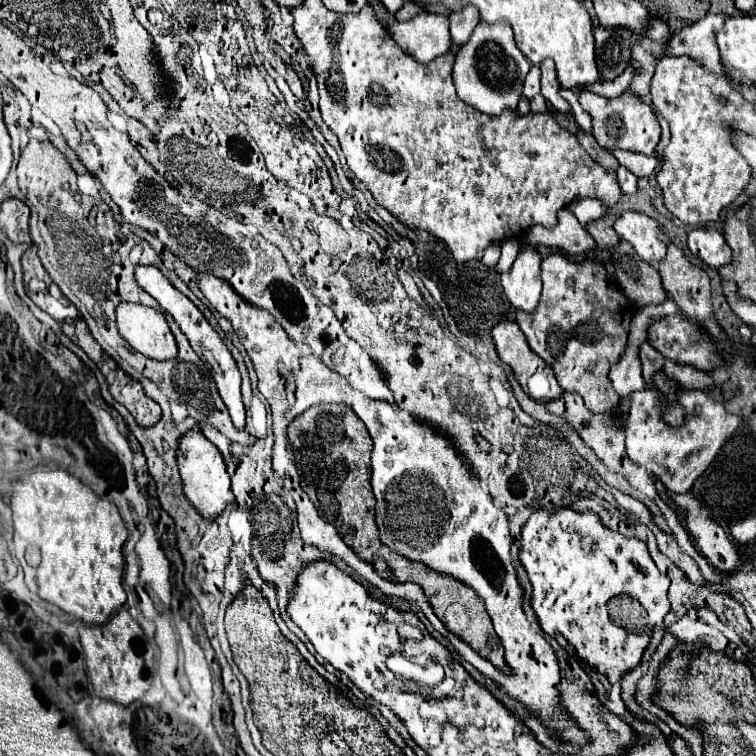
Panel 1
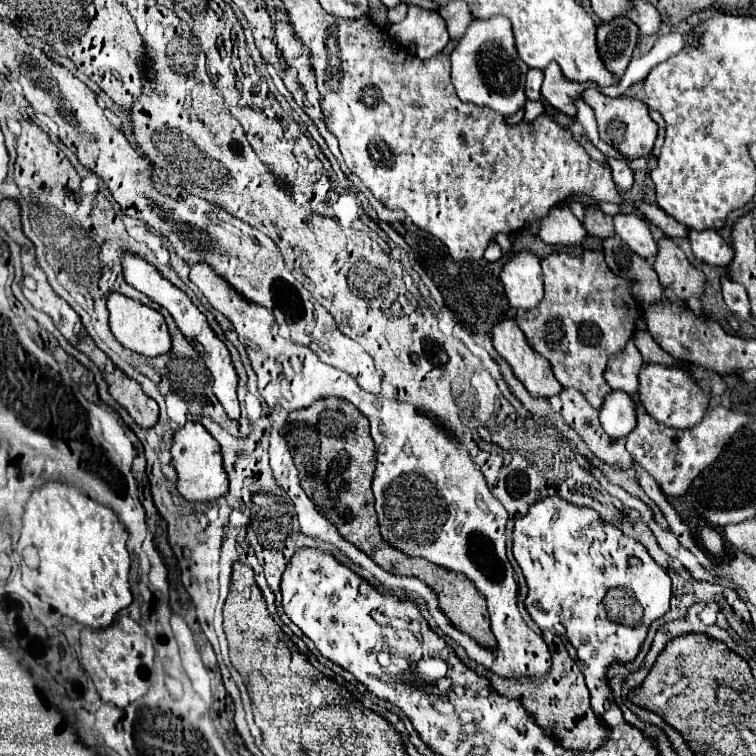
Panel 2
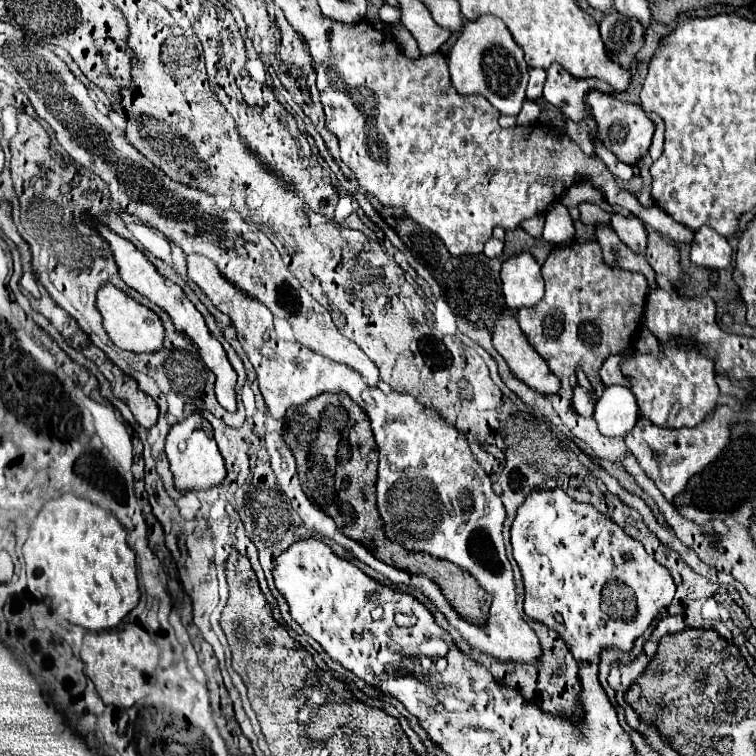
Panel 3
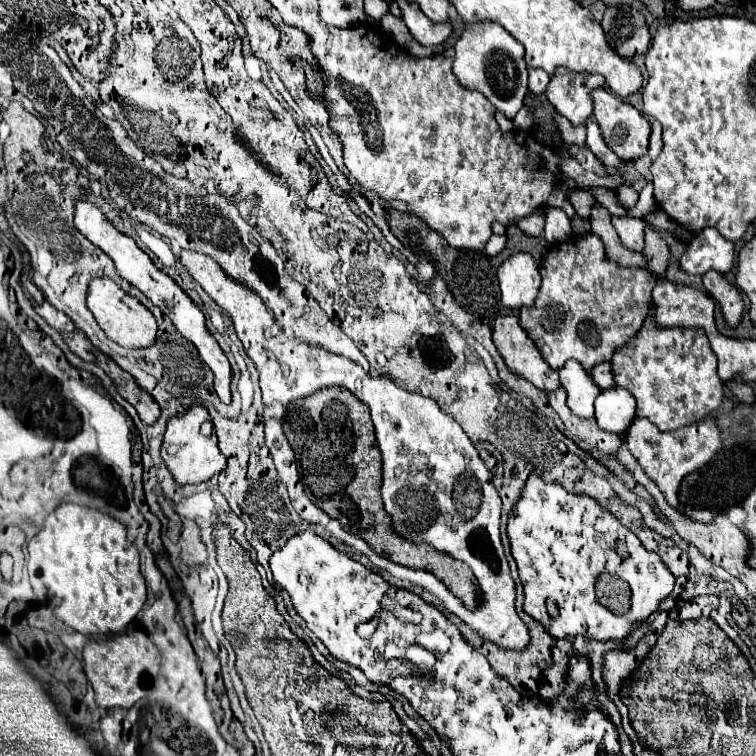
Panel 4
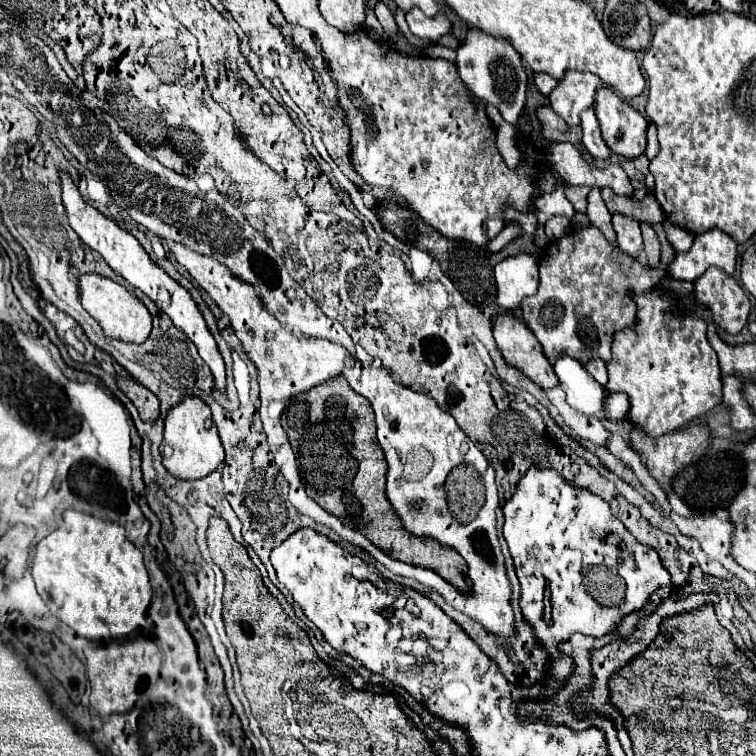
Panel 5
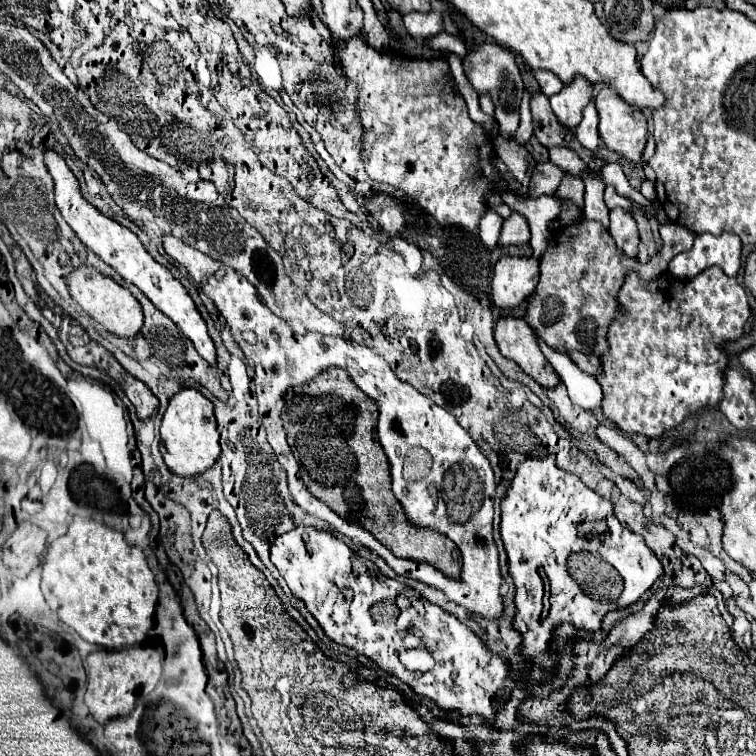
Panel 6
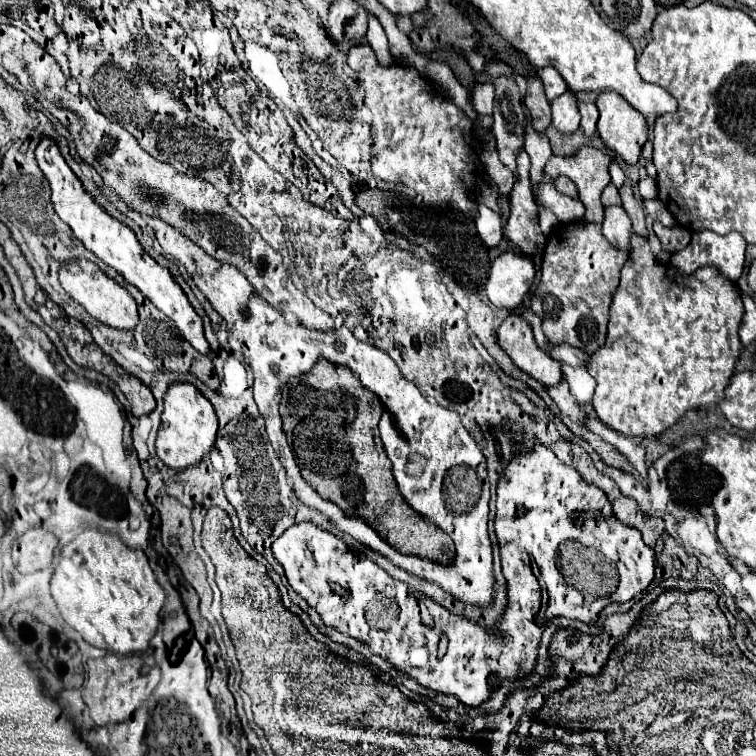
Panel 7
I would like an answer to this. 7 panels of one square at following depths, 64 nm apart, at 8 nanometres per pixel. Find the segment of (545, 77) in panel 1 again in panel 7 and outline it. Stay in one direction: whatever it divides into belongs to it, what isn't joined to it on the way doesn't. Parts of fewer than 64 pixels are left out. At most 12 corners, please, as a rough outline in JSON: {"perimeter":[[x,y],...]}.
{"perimeter":[[572,90],[552,100],[552,126],[568,134],[580,126]]}

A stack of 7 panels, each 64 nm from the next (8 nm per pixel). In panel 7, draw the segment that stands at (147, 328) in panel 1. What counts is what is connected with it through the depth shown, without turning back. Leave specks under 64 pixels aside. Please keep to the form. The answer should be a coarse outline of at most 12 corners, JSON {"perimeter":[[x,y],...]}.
{"perimeter":[[82,260],[60,284],[98,322],[134,330],[138,306],[118,282]]}

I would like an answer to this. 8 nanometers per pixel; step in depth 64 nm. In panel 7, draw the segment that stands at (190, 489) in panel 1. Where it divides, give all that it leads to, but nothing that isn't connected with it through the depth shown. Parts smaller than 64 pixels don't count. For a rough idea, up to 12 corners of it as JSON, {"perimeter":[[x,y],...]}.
{"perimeter":[[186,382],[164,396],[158,458],[180,472],[214,450],[212,402]]}

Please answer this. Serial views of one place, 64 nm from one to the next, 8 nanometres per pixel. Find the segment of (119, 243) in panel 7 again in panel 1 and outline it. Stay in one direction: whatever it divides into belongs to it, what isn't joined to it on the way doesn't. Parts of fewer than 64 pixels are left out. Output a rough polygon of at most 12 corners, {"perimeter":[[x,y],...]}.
{"perimeter":[[136,268],[208,366],[238,430],[246,426],[240,372],[204,314],[158,268]]}

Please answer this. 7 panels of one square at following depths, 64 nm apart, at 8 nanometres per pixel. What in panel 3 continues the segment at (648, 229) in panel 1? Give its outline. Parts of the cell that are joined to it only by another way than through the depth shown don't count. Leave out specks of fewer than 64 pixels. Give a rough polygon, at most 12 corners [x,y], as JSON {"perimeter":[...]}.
{"perimeter":[[612,216],[612,228],[620,240],[644,254],[648,234],[636,216]]}

